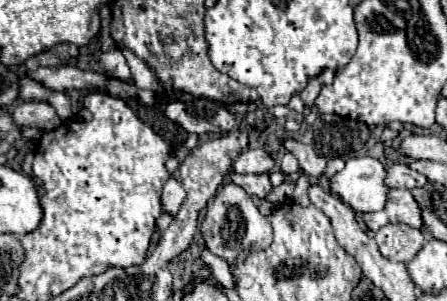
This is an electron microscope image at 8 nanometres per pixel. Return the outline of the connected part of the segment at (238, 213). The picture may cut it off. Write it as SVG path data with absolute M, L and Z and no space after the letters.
M225 183L221 191L217 191L215 199L207 205L207 215L201 223L201 233L205 237L207 249L213 255L219 255L221 259L225 259L229 265L241 263L241 259L245 259L249 251L265 249L273 239L273 231L269 227L267 217L259 213L259 209L245 193L245 189L235 183Z

